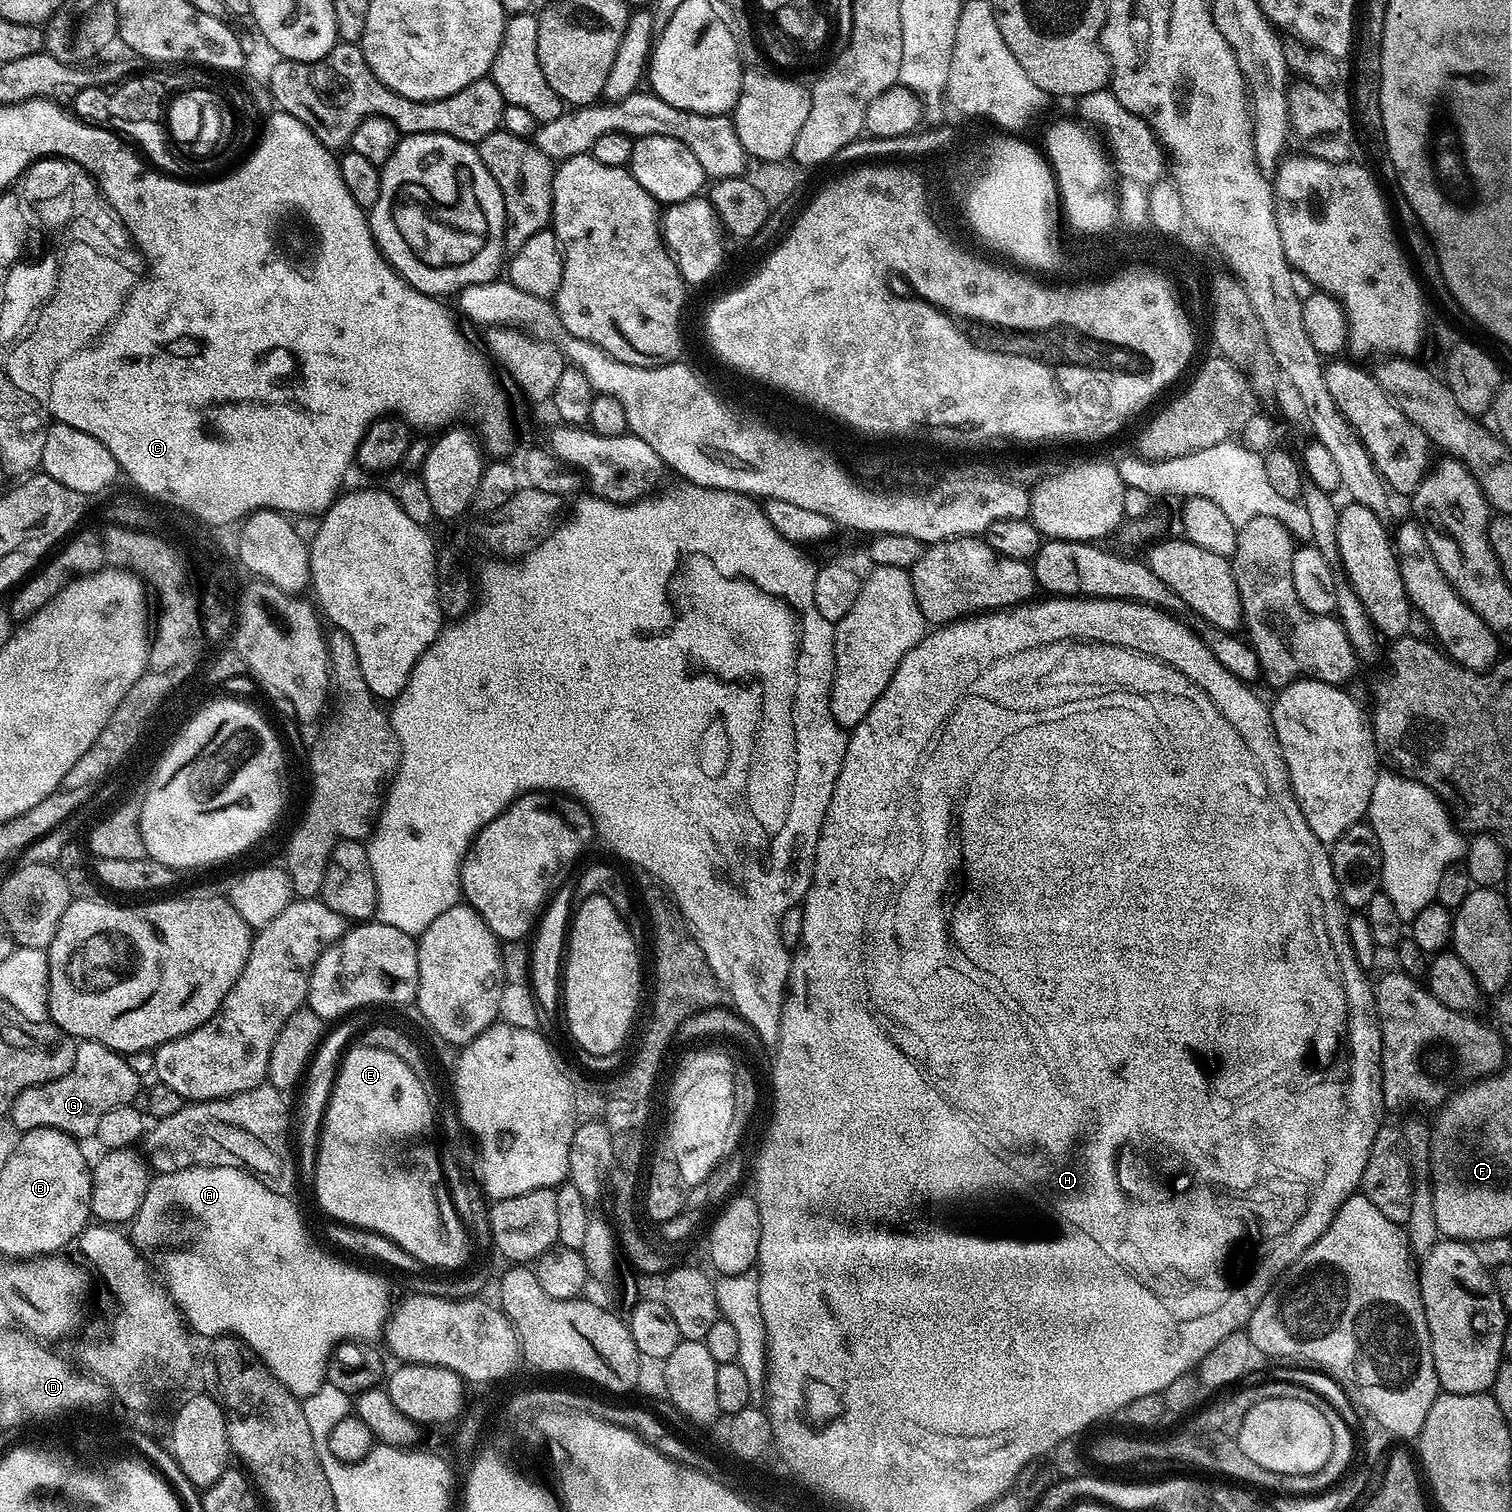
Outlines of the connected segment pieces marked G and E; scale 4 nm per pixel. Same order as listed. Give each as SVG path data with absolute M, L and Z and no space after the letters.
M81 1040L70 1074L38 1086L24 1088L14 1098L10 1117L21 1134L39 1128L62 1130L77 1141L95 1137L98 1122L119 1104L130 1104L134 1094L142 1088L142 1078L128 1065L127 1055L102 1046L102 1042Z
M363 1046L349 1047L343 1053L339 1068L336 1072L336 1080L333 1082L332 1092L329 1094L328 1106L324 1111L323 1125L319 1131L318 1150L320 1153L316 1156L316 1200L325 1208L327 1215L331 1216L344 1216L344 1220L356 1220L356 1224L372 1224L372 1228L380 1228L380 1232L388 1232L388 1236L396 1236L396 1240L400 1240L400 1244L404 1244L404 1248L412 1248L412 1252L416 1252L416 1256L424 1256L424 1266L431 1268L460 1268L468 1260L468 1246L470 1247L470 1239L468 1233L464 1231L463 1223L460 1221L458 1213L451 1202L451 1194L448 1193L448 1187L444 1181L444 1172L441 1168L441 1159L438 1157L438 1146L432 1140L428 1140L428 1122L430 1122L430 1115L426 1112L426 1102L424 1101L424 1092L421 1091L419 1080L410 1066L398 1058L396 1054L388 1053L384 1049L366 1048Z

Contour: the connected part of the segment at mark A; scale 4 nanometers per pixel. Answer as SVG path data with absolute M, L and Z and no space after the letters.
M210 1166L209 1168L187 1168L177 1172L161 1172L153 1175L148 1182L146 1198L142 1198L142 1206L138 1214L130 1221L130 1239L137 1249L161 1248L164 1251L164 1272L168 1275L166 1292L171 1297L173 1304L180 1310L187 1327L193 1333L207 1338L217 1336L234 1336L260 1359L264 1365L279 1378L287 1388L298 1398L314 1394L321 1384L325 1383L328 1370L328 1356L336 1349L338 1344L346 1340L359 1340L361 1342L375 1341L375 1336L385 1331L390 1320L390 1309L393 1307L394 1299L388 1293L388 1284L380 1276L367 1272L364 1268L355 1268L328 1252L323 1252L314 1241L308 1237L308 1228L300 1217L298 1209L292 1205L293 1201L282 1194L274 1194L258 1178L250 1173L243 1172L230 1166Z

